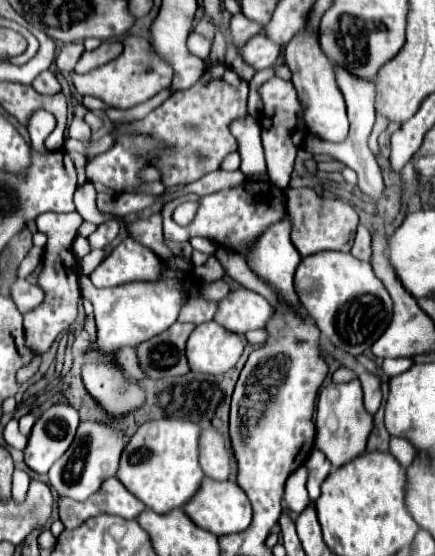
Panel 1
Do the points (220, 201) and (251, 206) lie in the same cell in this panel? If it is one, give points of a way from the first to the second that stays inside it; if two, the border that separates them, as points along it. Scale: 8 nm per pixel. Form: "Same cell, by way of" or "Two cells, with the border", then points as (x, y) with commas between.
Same cell, by way of (235, 203)

